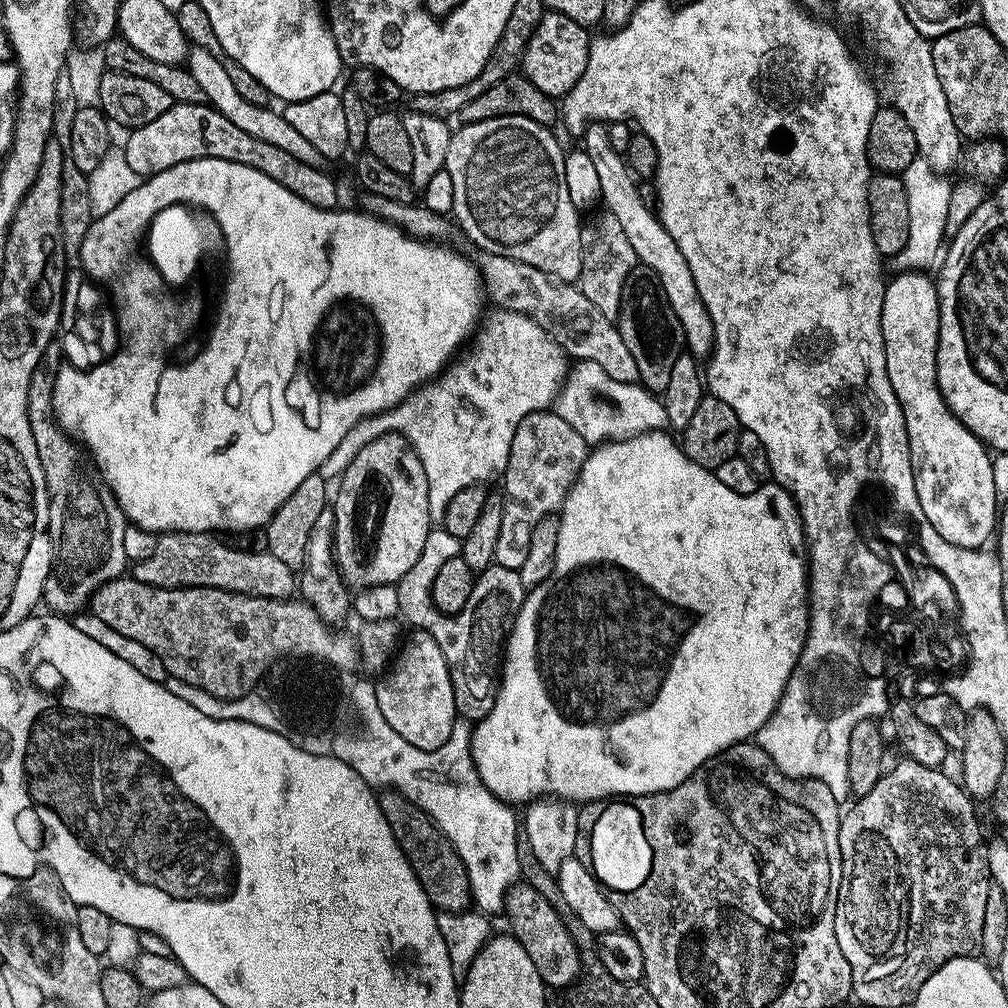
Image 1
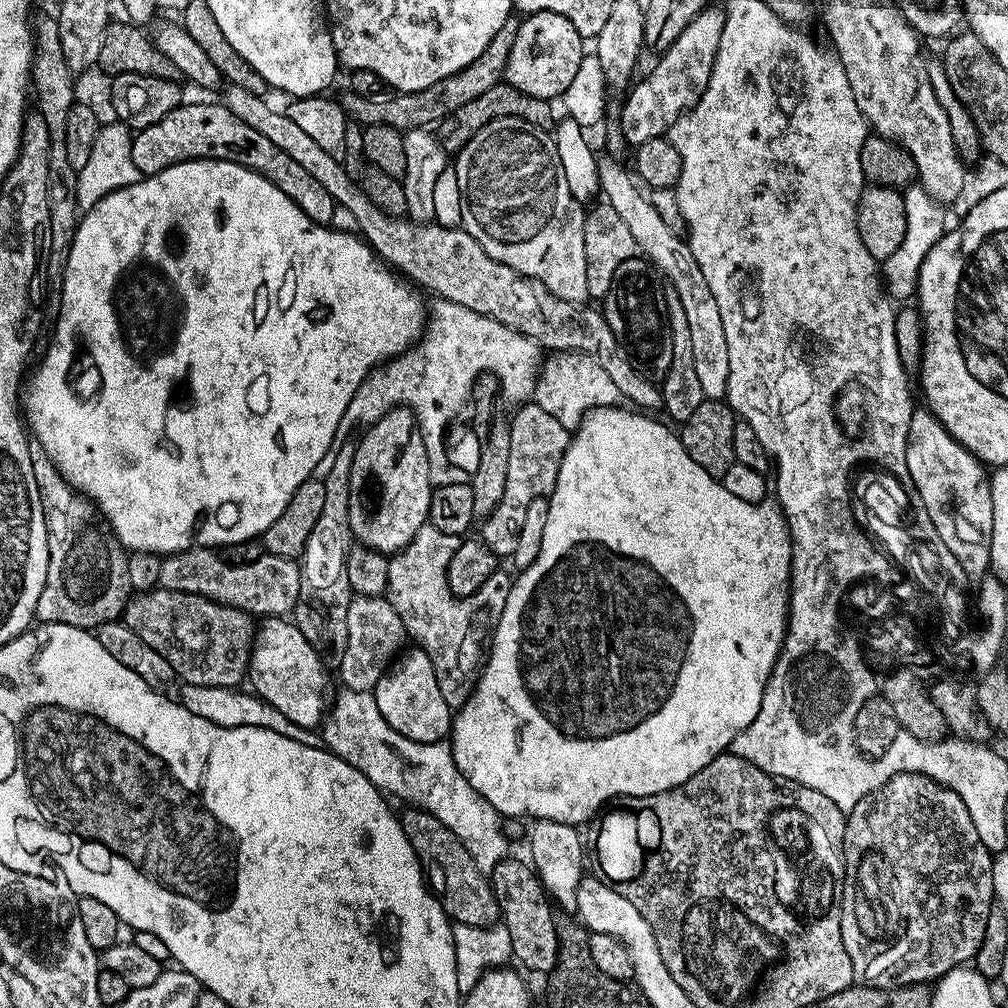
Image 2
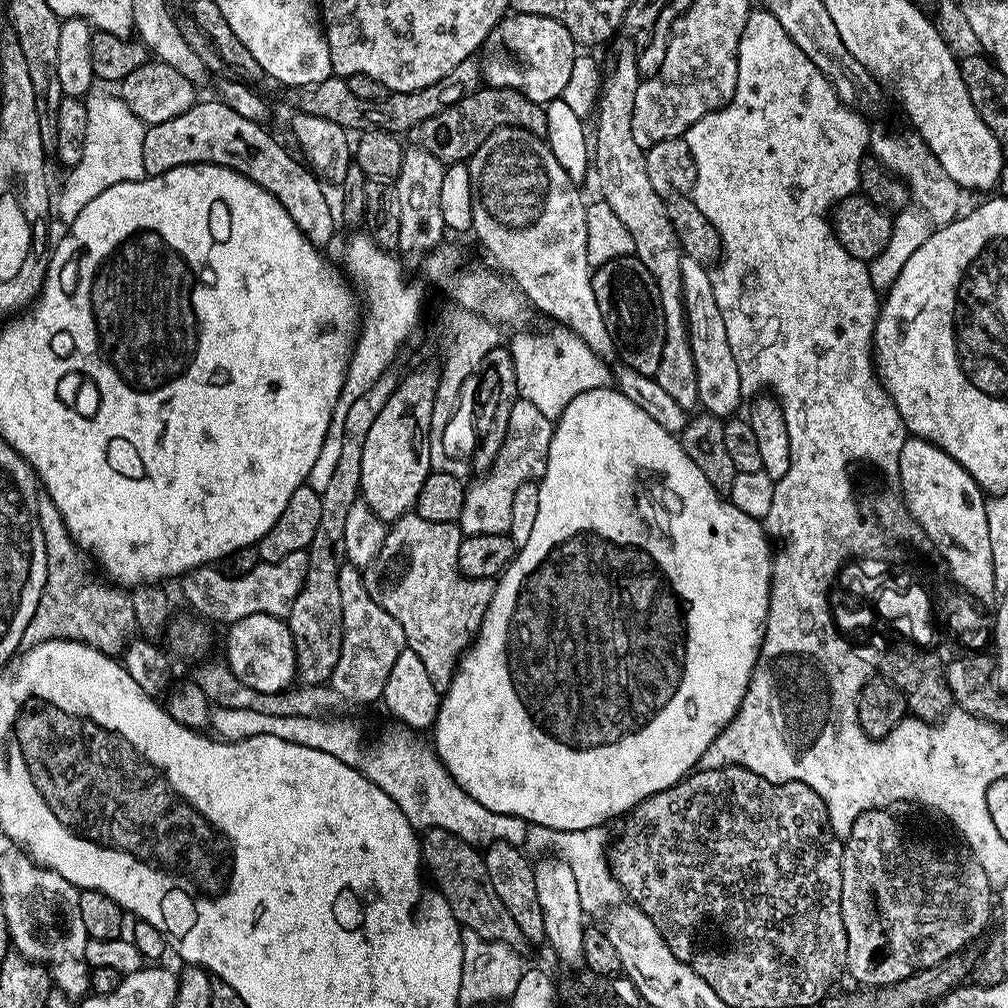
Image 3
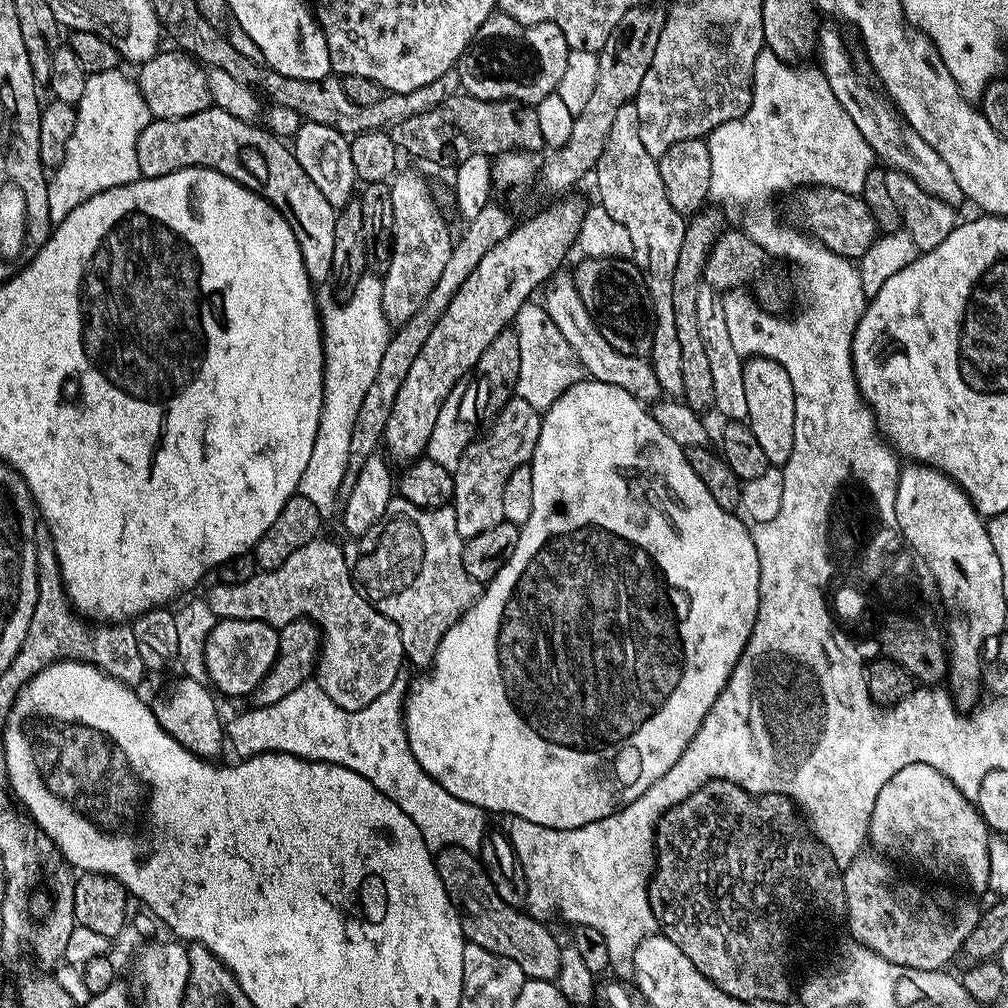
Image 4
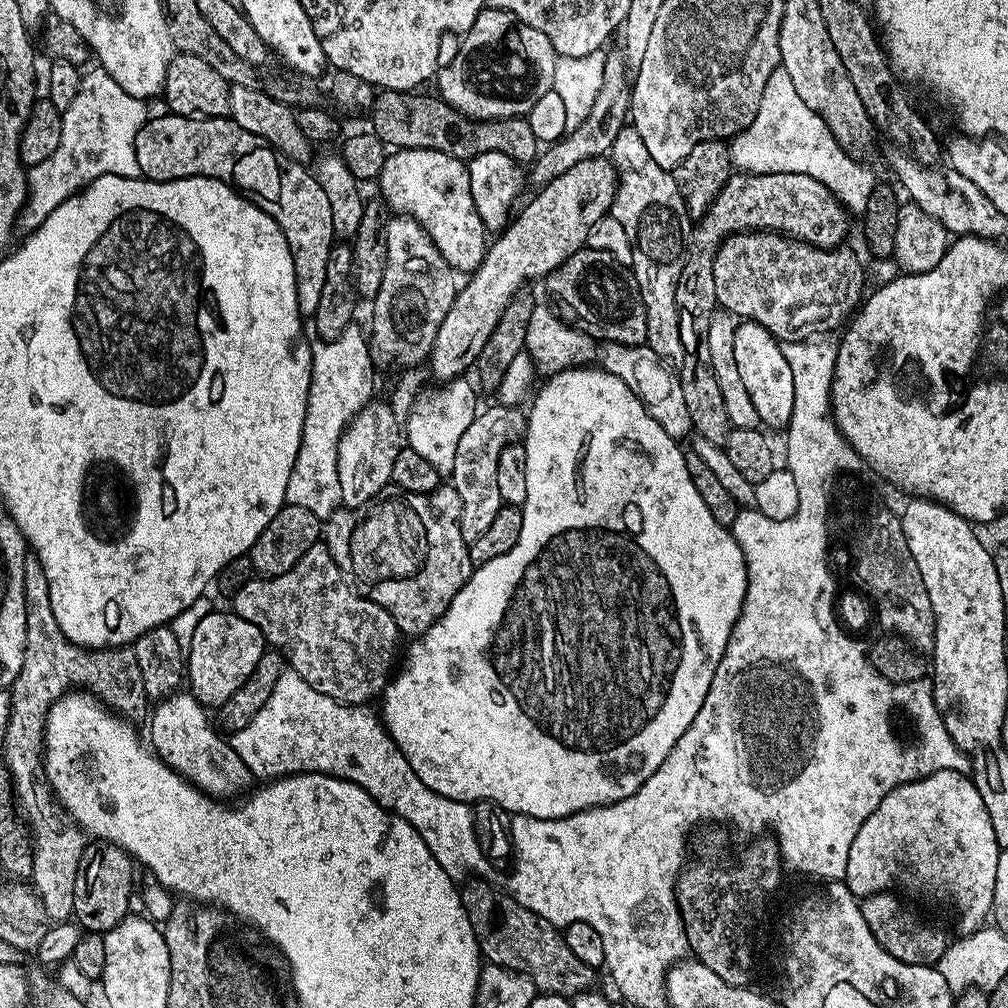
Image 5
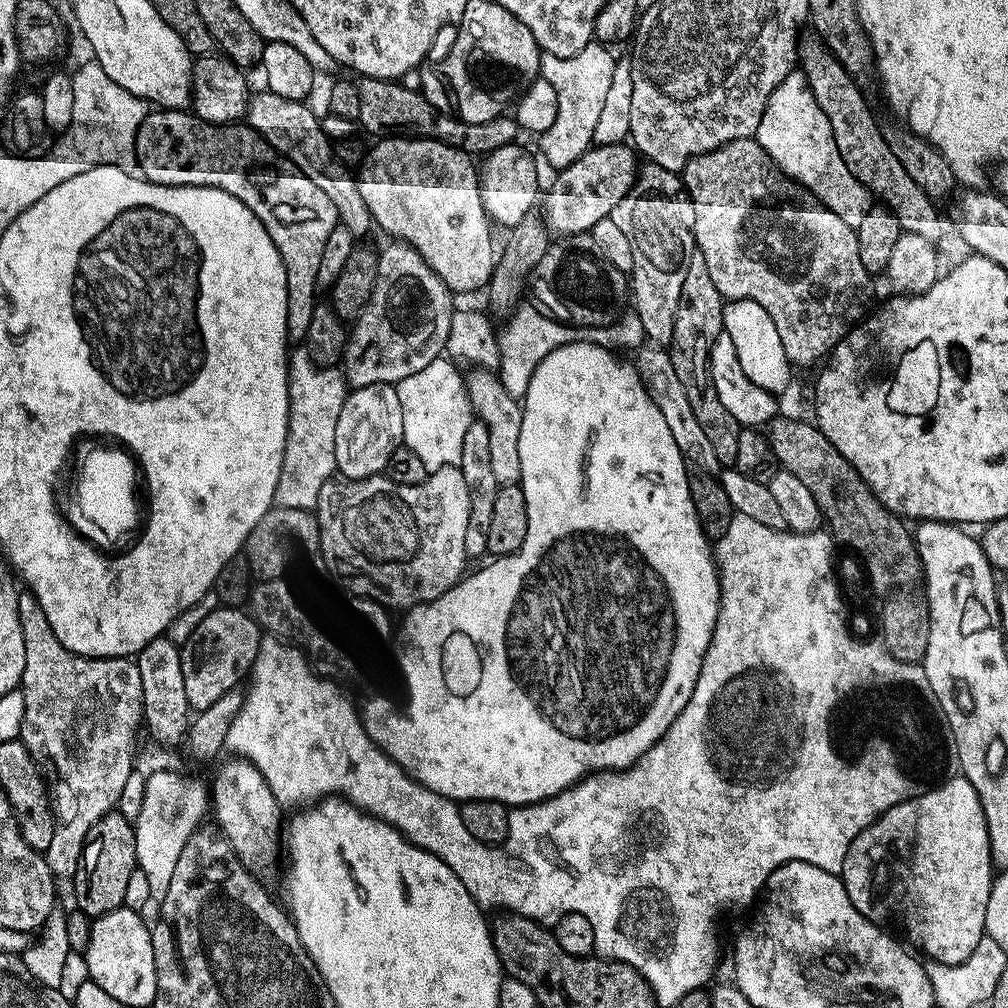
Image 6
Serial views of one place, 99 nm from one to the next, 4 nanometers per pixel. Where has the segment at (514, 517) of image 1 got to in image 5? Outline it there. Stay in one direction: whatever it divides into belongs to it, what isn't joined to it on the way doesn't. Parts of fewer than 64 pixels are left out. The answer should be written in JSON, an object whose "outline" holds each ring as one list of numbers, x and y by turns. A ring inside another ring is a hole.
{"outline":[[493,403,493,408,477,411,474,422,466,426,466,434,454,450,454,470,451,483,460,496,460,529,462,538,469,542,477,540,494,523,502,501,498,494,498,458,507,444,519,441,526,427,526,416,519,407],[453,480,453,481,452,481]]}

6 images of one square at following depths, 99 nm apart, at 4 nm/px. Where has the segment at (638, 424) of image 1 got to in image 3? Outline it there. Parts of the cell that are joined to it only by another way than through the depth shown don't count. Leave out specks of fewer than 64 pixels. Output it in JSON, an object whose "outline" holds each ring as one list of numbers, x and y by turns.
{"outline":[[566,327,554,328,550,332,534,335,516,360,519,397,532,401,553,422,560,418,578,394,609,387,614,380,614,372,611,367,608,368,608,362,596,356,586,342,582,342,582,338]]}

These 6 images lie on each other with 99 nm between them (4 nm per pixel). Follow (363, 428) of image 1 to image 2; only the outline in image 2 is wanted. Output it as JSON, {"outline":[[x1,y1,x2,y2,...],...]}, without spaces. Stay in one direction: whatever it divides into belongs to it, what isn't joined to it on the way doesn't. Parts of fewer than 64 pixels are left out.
{"outline":[[433,299,426,312,426,327,418,343,401,356,397,356,375,369,367,382,360,387,356,400,362,402,368,396,369,421,381,420,392,408,401,406,416,413,416,422,426,442,427,461,433,485,460,485,471,483,478,467,479,438,475,436,471,420,474,414,474,391,476,384,485,376,495,375,499,380,499,395,508,399,512,406,519,406,533,399,536,380,540,376,542,349,529,336,523,336,510,326,502,326,489,316,466,310,458,302]]}

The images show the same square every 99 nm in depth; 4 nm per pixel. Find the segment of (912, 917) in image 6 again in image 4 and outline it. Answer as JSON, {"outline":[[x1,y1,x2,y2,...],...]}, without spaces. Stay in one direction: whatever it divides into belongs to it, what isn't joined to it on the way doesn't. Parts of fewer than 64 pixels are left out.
{"outline":[[912,765,903,767,902,770,898,770,894,774,894,778,890,778,890,782,886,782,886,786,882,786,882,794,878,794,878,802,874,802,874,810,872,811,870,826,868,827,868,840,870,841,871,847,885,857,891,858,896,862,901,862,900,860,909,860,910,863,917,864,926,875,937,876,937,878,940,879,937,881,952,882,948,880,957,880,960,884,969,884,969,886,973,888,973,890,971,889,973,893,987,893,989,891,990,829,988,825,984,823,984,817,981,816,979,811,974,807,973,801,964,797,958,790,958,787,954,786,954,783,951,782,951,779,946,777,946,775,939,773,934,766]]}

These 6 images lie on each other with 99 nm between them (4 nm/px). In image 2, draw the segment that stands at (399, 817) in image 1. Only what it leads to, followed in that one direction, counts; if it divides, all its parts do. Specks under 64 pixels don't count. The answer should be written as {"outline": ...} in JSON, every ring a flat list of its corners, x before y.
{"outline":[[408,806,405,809,405,812,399,813,400,825,406,838,410,838,410,846,414,846,414,854,418,858,429,889,434,893,439,907,448,915,449,920,466,926,487,926,497,923,500,920,500,907,496,904,496,895,489,877,482,870,478,870,474,858,470,858,470,850,466,850,466,846,457,838,454,830,442,826,438,818,434,818,423,808]]}

